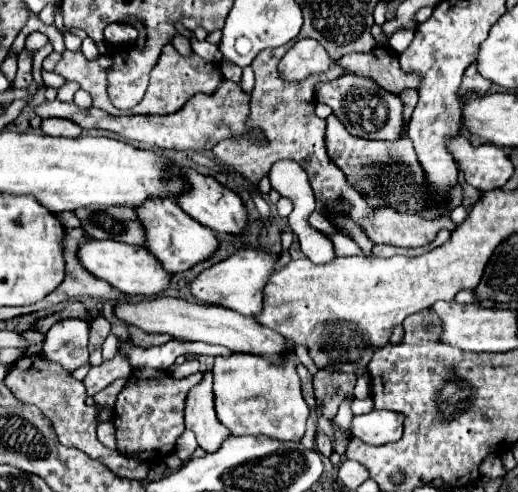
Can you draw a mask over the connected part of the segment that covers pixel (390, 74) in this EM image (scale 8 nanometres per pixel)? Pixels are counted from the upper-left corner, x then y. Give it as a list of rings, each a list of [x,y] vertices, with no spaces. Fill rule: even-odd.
[[[376,44],[376,48],[366,54],[346,54],[338,60],[338,64],[346,74],[372,78],[380,88],[396,96],[408,88],[418,90],[418,76],[402,72],[398,54],[386,44]]]

